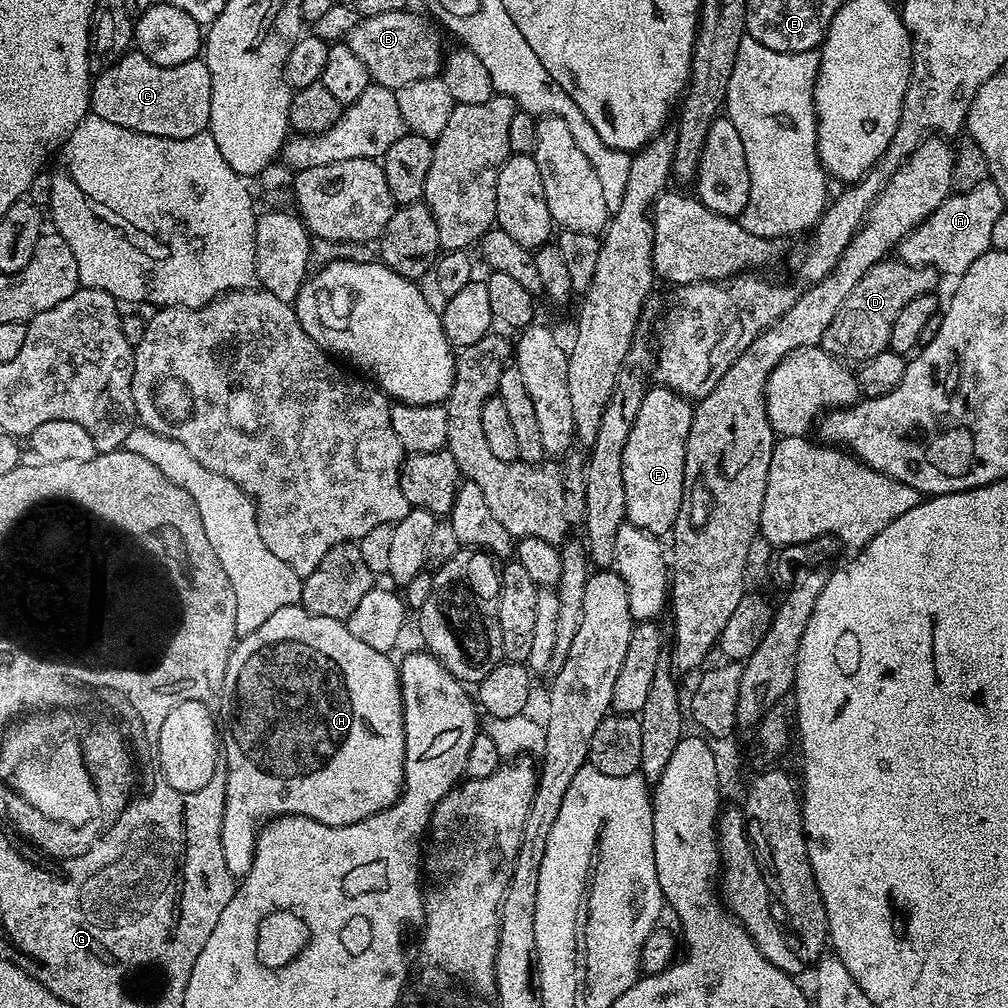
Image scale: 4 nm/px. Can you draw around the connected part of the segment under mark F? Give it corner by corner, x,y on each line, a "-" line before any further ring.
663,386
655,387
649,387
645,391
642,406
638,406
638,418
634,418
634,426
630,430
630,436
626,438
625,449
622,450
622,486
626,488
627,523
638,526
657,538
664,538
671,533
678,510
682,506
686,442
694,408
685,397
674,390

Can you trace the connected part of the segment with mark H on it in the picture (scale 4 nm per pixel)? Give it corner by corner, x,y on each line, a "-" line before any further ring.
286,604
282,610
270,614
270,618
266,618
266,622
262,622
254,634
237,639
226,662
224,684
220,688
220,700
223,703
218,708
218,732
224,735
222,763
226,769
225,812
220,817
220,859
226,862
229,877
242,878
248,873
252,865
252,853
256,851
256,833
273,814
309,816
326,826
337,828
362,822
362,818
370,818
386,810
399,798
404,790
404,715
400,675
394,660
392,664
392,658
389,653
373,650
371,646
366,646
366,642
354,638
345,621
315,616
303,606
294,604

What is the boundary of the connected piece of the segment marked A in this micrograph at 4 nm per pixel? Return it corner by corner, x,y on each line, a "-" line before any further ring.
991,182
974,186
969,192
950,195
917,228
900,239
899,259
912,266
935,268
937,273
944,275
945,272
959,278
983,252
991,249
990,229
1005,212
1006,202
998,186

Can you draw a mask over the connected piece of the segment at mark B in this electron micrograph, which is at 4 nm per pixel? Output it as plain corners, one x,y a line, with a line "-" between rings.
408,11
379,12
357,19
354,30
350,30
346,37
348,48
354,50
362,66
366,66
369,77
393,90
406,82
418,82
427,76
437,75
442,68
440,36
435,26
427,20
427,15
419,16

